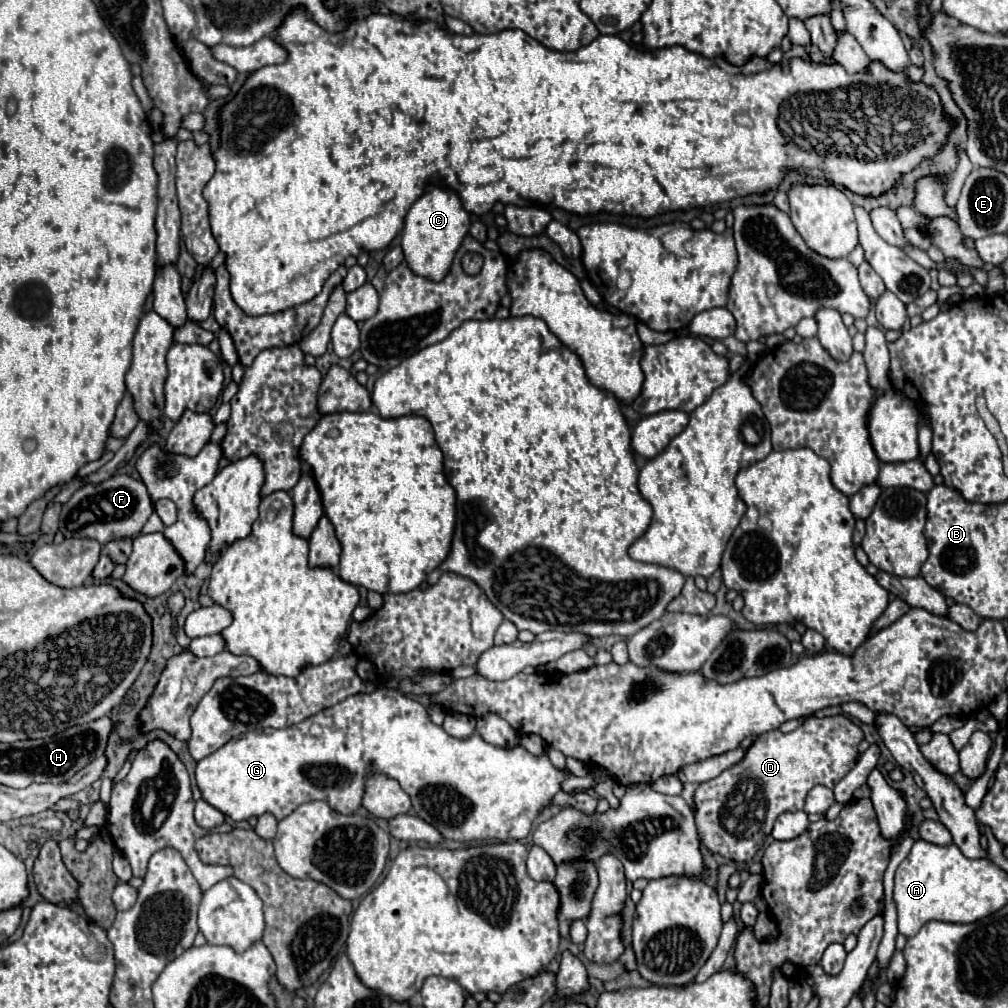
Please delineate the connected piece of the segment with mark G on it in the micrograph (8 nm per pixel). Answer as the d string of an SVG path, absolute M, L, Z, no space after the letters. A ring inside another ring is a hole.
M376 689L368 695L352 695L288 729L246 731L230 739L224 747L198 761L196 785L202 791L202 799L232 821L248 821L250 817L260 817L264 813L272 813L276 821L282 821L306 801L326 801L342 815L356 813L362 805L366 775L372 775L374 771L400 783L410 795L412 807L420 819L434 825L446 839L462 843L524 839L538 813L560 791L560 783L568 777L564 771L556 769L546 755L530 755L520 745L514 749L492 747L478 733L464 741L450 737L442 727L430 721L428 709L418 701L396 689ZM314 725L320 725L320 735L312 733Z

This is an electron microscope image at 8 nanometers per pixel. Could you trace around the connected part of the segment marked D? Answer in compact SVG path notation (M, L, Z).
M834 715L834 717L808 717L796 731L792 733L780 733L778 729L768 731L760 735L752 747L746 751L746 757L734 765L732 769L724 771L712 781L702 783L696 793L696 825L698 825L698 835L702 843L732 861L738 863L748 863L756 855L756 851L764 845L764 839L772 833L774 821L786 813L786 811L800 811L804 807L806 793L814 785L826 785L834 789L834 785L846 777L846 773L856 765L860 753L858 753L858 743L864 739L864 733L858 725L854 725L850 719L844 715Z

